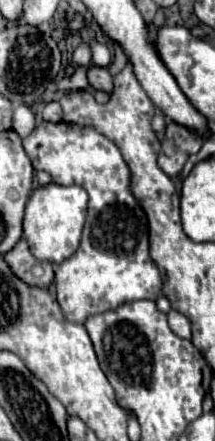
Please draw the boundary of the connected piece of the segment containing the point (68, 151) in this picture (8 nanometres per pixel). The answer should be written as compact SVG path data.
M42 122L32 134L22 138L24 150L32 160L36 170L46 170L56 184L80 184L86 188L88 200L88 218L82 232L80 248L56 266L56 292L58 304L64 310L64 316L72 322L84 322L92 314L100 314L104 310L112 310L120 304L134 300L156 300L160 296L162 280L154 262L148 256L148 222L146 214L130 192L130 170L122 160L120 150L114 142L110 142L104 134L96 132L88 126L68 124L68 122Z

